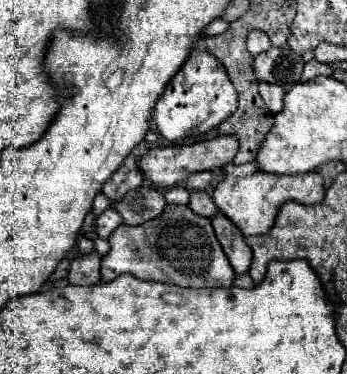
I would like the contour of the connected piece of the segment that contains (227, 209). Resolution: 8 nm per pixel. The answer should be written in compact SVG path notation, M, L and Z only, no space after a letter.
M253 173L249 177L225 177L213 191L213 201L217 207L241 229L243 235L263 235L267 233L279 207L285 201L295 201L303 205L319 203L325 197L323 177L319 173L301 173L301 175L269 175L269 173Z

